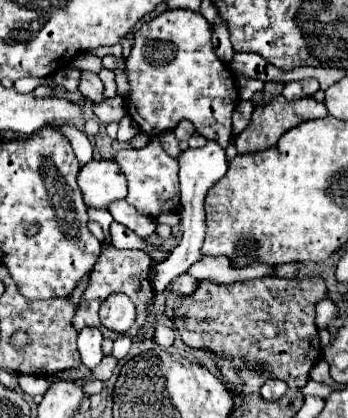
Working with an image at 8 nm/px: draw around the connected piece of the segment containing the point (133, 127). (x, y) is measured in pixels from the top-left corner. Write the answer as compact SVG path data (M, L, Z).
M125 113L123 119L119 121L119 133L117 133L117 141L123 141L123 143L129 143L135 135L139 133L137 129L137 123Z

